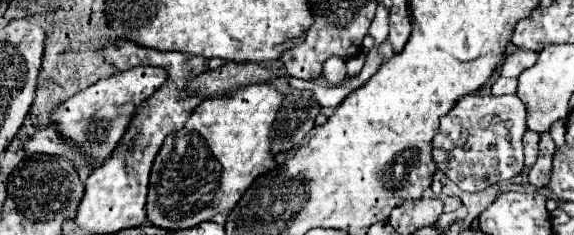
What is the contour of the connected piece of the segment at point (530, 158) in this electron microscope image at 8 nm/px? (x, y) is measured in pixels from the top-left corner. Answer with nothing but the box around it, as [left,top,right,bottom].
[523,131,539,167]

